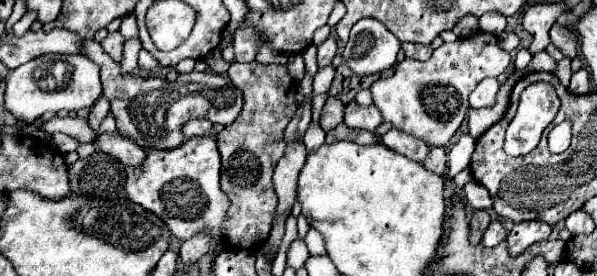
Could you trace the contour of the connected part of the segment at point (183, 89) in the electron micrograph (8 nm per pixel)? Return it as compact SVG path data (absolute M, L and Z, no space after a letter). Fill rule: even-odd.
M96 40L86 44L86 56L100 66L104 96L112 104L112 114L118 122L118 130L136 140L144 150L148 148L176 148L182 142L180 126L190 118L208 118L214 124L228 126L232 124L242 106L244 96L242 90L234 88L226 76L212 72L190 72L180 74L174 82L168 82L158 76L138 78L138 76L122 76L118 72L116 62L102 50Z

